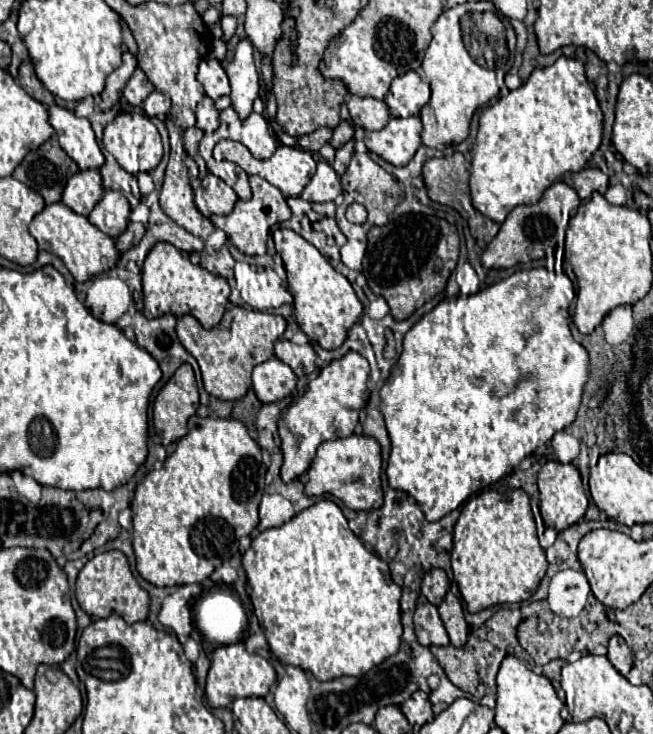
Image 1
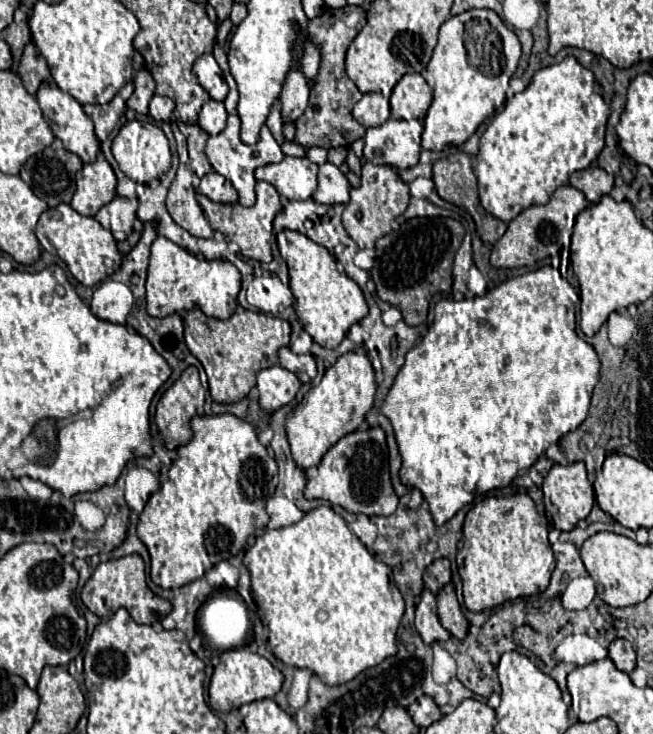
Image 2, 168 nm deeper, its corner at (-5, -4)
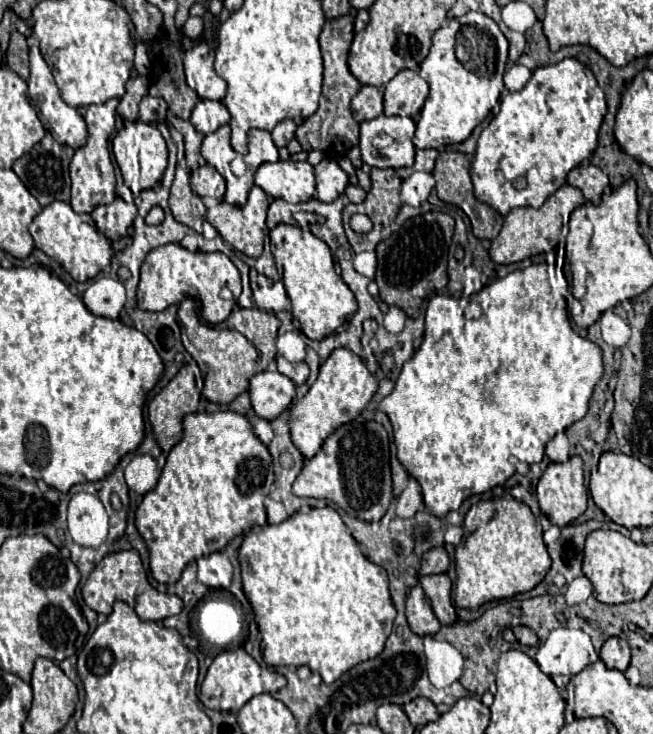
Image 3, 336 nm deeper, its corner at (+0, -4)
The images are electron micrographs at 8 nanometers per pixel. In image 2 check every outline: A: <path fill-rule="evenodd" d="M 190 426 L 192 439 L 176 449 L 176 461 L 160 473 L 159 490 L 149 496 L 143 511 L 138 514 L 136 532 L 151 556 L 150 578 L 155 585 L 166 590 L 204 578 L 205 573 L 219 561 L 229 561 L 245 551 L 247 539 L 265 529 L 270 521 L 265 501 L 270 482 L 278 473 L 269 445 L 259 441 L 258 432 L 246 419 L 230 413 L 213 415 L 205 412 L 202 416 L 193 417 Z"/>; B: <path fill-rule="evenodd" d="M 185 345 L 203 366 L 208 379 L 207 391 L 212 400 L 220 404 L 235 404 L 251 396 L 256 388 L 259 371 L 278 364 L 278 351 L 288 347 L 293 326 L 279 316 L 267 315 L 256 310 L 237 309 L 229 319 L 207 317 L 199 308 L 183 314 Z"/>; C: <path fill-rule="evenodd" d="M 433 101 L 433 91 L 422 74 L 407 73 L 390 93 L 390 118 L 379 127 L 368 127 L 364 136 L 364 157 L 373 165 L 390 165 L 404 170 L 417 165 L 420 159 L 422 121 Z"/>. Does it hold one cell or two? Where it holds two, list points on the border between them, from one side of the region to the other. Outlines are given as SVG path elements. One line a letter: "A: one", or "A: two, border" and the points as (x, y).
A: one
B: one
C: two, border (390, 118), (417, 118), (421, 122)

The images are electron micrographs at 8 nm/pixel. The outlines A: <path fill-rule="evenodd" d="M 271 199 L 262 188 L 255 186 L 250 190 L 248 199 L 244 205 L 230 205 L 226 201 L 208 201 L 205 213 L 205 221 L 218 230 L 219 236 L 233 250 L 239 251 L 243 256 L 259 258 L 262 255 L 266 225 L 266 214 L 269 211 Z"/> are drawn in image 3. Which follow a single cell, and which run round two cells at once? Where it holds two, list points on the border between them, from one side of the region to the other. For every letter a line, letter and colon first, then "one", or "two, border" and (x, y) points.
A: one

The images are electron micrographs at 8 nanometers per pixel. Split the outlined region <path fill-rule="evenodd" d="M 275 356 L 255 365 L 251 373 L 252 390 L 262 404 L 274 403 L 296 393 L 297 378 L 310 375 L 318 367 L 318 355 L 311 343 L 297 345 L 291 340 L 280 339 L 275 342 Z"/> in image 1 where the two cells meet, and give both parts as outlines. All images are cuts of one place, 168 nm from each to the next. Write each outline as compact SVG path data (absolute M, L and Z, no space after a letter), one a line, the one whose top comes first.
M280 339L275 342L275 357L286 363L297 378L310 375L318 367L318 355L311 343L297 345L291 340Z
M275 356L255 365L251 379L251 388L262 404L274 403L296 393L297 375Z

